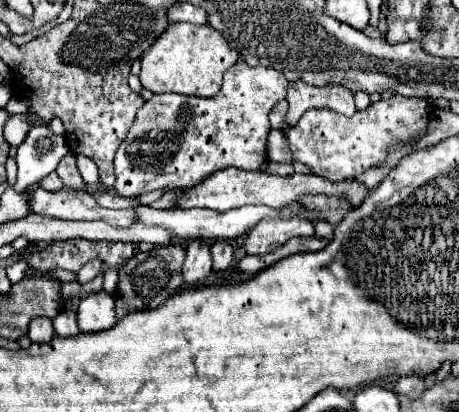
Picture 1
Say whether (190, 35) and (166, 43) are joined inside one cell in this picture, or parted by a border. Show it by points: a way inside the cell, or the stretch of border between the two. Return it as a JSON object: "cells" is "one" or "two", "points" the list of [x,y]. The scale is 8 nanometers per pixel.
{"cells":"one","points":[[177,32]]}

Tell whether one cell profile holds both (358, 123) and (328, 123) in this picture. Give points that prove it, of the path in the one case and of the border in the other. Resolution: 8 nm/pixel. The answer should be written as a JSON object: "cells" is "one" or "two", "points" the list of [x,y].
{"cells":"one","points":[[343,125]]}

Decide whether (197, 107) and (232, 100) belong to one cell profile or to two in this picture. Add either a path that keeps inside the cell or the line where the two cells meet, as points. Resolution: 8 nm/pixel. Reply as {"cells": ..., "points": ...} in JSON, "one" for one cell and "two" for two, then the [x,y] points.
{"cells":"one","points":[[207,104]]}

